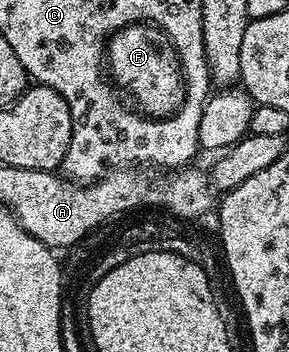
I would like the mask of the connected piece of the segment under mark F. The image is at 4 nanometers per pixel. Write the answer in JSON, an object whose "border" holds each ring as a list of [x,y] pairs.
{"border":[[[134,23],[121,28],[111,36],[105,48],[105,63],[110,78],[134,100],[142,114],[153,119],[165,119],[183,106],[185,71],[175,44],[159,27],[150,23]]]}

